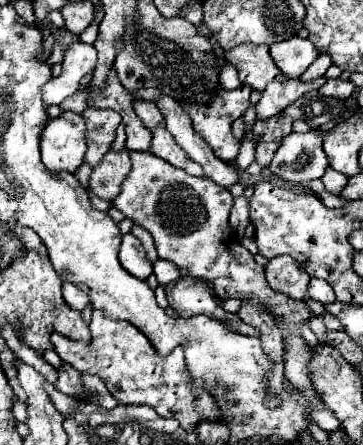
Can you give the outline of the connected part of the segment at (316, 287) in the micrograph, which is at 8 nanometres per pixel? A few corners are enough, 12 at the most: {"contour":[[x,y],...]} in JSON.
{"contour":[[310,280],[308,294],[312,300],[330,304],[336,300],[326,280]]}

